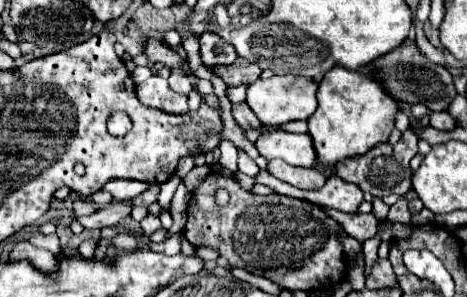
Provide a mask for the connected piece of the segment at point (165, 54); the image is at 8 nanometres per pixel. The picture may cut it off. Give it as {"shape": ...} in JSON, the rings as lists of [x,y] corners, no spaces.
{"shape":[[[148,39],[146,47],[144,47],[144,53],[148,55],[148,59],[150,59],[152,63],[164,63],[164,65],[166,65],[166,67],[170,67],[170,69],[180,67],[180,69],[190,77],[192,85],[196,87],[198,79],[190,75],[190,71],[188,71],[188,63],[186,63],[186,61],[182,61],[182,59],[180,59],[180,55],[178,55],[178,53],[174,53],[174,51],[172,51],[170,47],[166,47],[164,43],[160,43],[160,41],[156,41],[156,39]]]}

